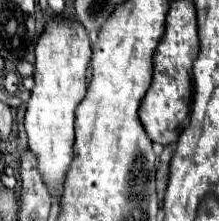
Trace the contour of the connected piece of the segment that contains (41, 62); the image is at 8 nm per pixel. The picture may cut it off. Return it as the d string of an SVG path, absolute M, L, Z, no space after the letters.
M62 16L52 18L42 36L36 40L36 86L30 92L24 128L28 134L30 152L36 156L38 172L42 174L42 182L46 182L54 204L60 202L64 178L74 158L74 112L86 94L86 68L90 56L90 40L84 26Z

